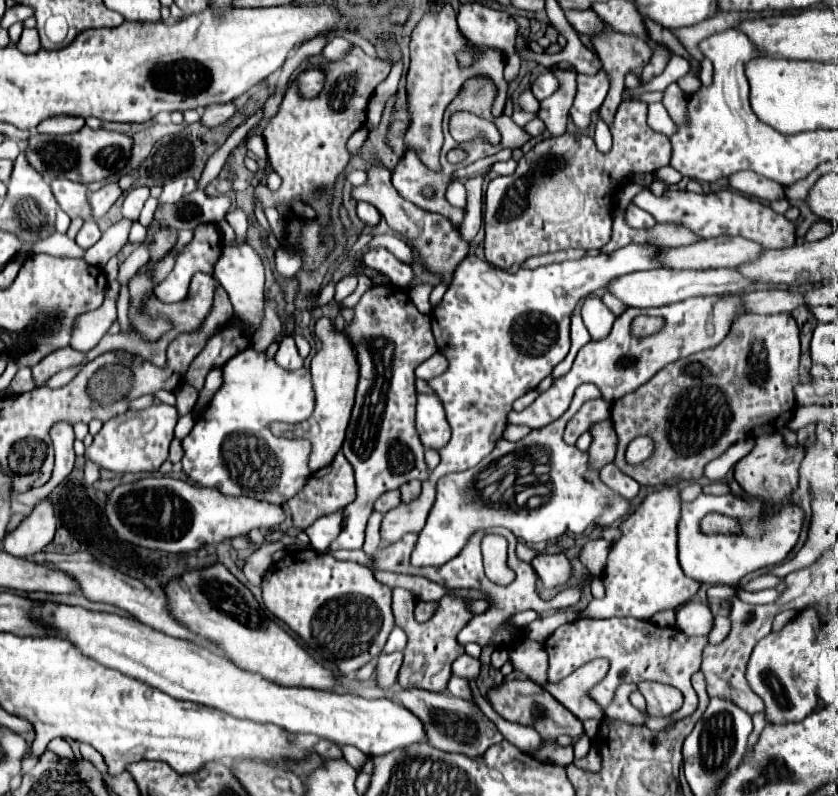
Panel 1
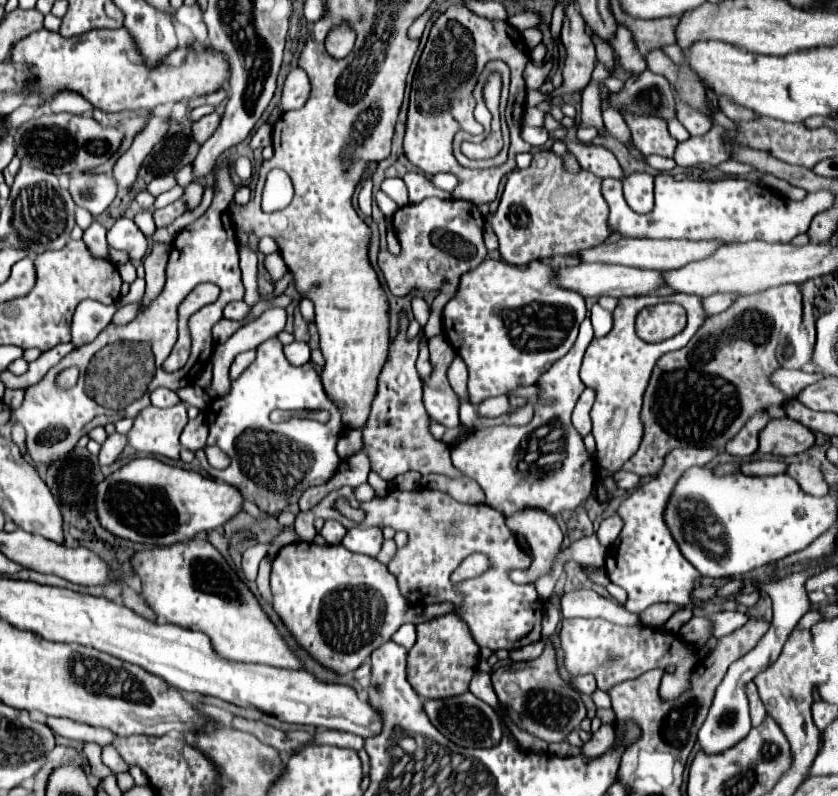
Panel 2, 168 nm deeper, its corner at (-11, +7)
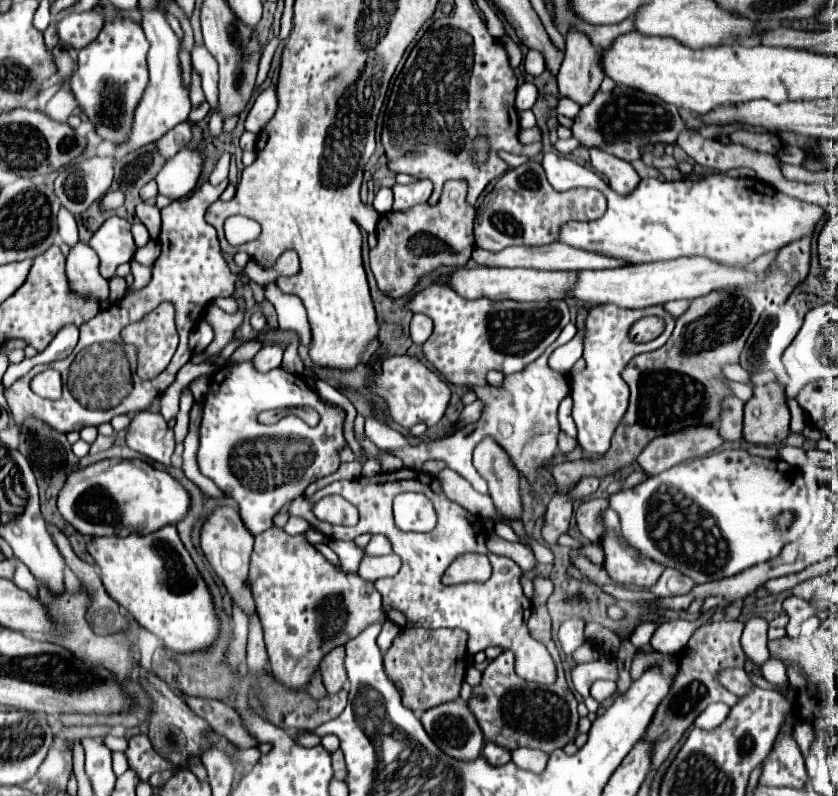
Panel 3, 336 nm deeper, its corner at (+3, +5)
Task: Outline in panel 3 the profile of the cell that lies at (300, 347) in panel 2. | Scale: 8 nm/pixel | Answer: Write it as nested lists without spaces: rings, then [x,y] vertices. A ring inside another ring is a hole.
[[[264,344],[258,350],[258,354],[252,358],[252,364],[260,372],[270,372],[270,370],[274,370],[274,368],[280,366],[282,354],[284,354],[284,350],[278,344]]]

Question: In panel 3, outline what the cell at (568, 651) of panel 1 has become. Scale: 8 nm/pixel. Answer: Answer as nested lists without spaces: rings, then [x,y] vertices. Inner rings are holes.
[[[570,618],[566,620],[560,630],[558,630],[558,640],[560,640],[560,648],[566,654],[566,660],[570,666],[574,666],[572,660],[572,652],[586,640],[584,638],[584,628],[582,628],[582,620],[580,618]]]

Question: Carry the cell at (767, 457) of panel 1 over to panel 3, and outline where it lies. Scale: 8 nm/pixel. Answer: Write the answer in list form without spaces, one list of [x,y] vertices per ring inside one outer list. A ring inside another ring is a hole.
[[[778,380],[754,388],[754,396],[744,406],[744,438],[750,444],[776,444],[786,440],[790,432],[790,410],[784,398],[784,384]]]

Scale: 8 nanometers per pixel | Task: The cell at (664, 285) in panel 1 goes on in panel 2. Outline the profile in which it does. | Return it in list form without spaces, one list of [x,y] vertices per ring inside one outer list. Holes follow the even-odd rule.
[[[576,264],[570,268],[558,270],[558,280],[562,288],[574,290],[582,296],[614,296],[614,298],[626,298],[626,296],[642,296],[656,292],[664,288],[662,284],[662,270],[642,270],[634,266],[622,266],[622,264]]]

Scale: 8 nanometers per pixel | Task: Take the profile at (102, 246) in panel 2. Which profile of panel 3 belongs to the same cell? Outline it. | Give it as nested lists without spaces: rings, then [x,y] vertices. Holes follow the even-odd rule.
[[[78,242],[66,260],[68,286],[82,298],[96,298],[100,304],[108,300],[108,280],[98,272],[98,258],[88,244]]]

